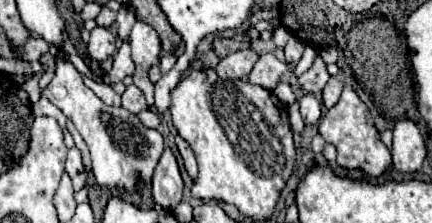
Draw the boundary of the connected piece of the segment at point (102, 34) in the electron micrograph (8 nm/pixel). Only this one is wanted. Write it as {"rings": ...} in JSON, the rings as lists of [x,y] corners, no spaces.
{"rings":[[[96,26],[90,32],[90,40],[86,48],[88,48],[88,56],[94,62],[104,62],[106,58],[112,58],[116,54],[116,36],[108,28]]]}

